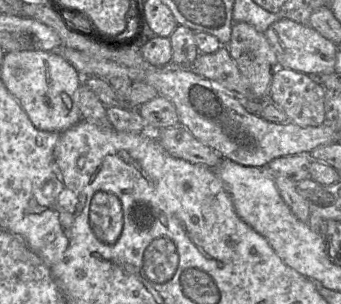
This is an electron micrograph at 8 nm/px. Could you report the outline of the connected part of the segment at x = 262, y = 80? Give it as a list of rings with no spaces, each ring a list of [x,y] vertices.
[[[233,23],[231,39],[227,48],[239,72],[248,83],[252,96],[260,100],[267,99],[273,74],[279,65],[275,52],[265,35],[248,23]]]

